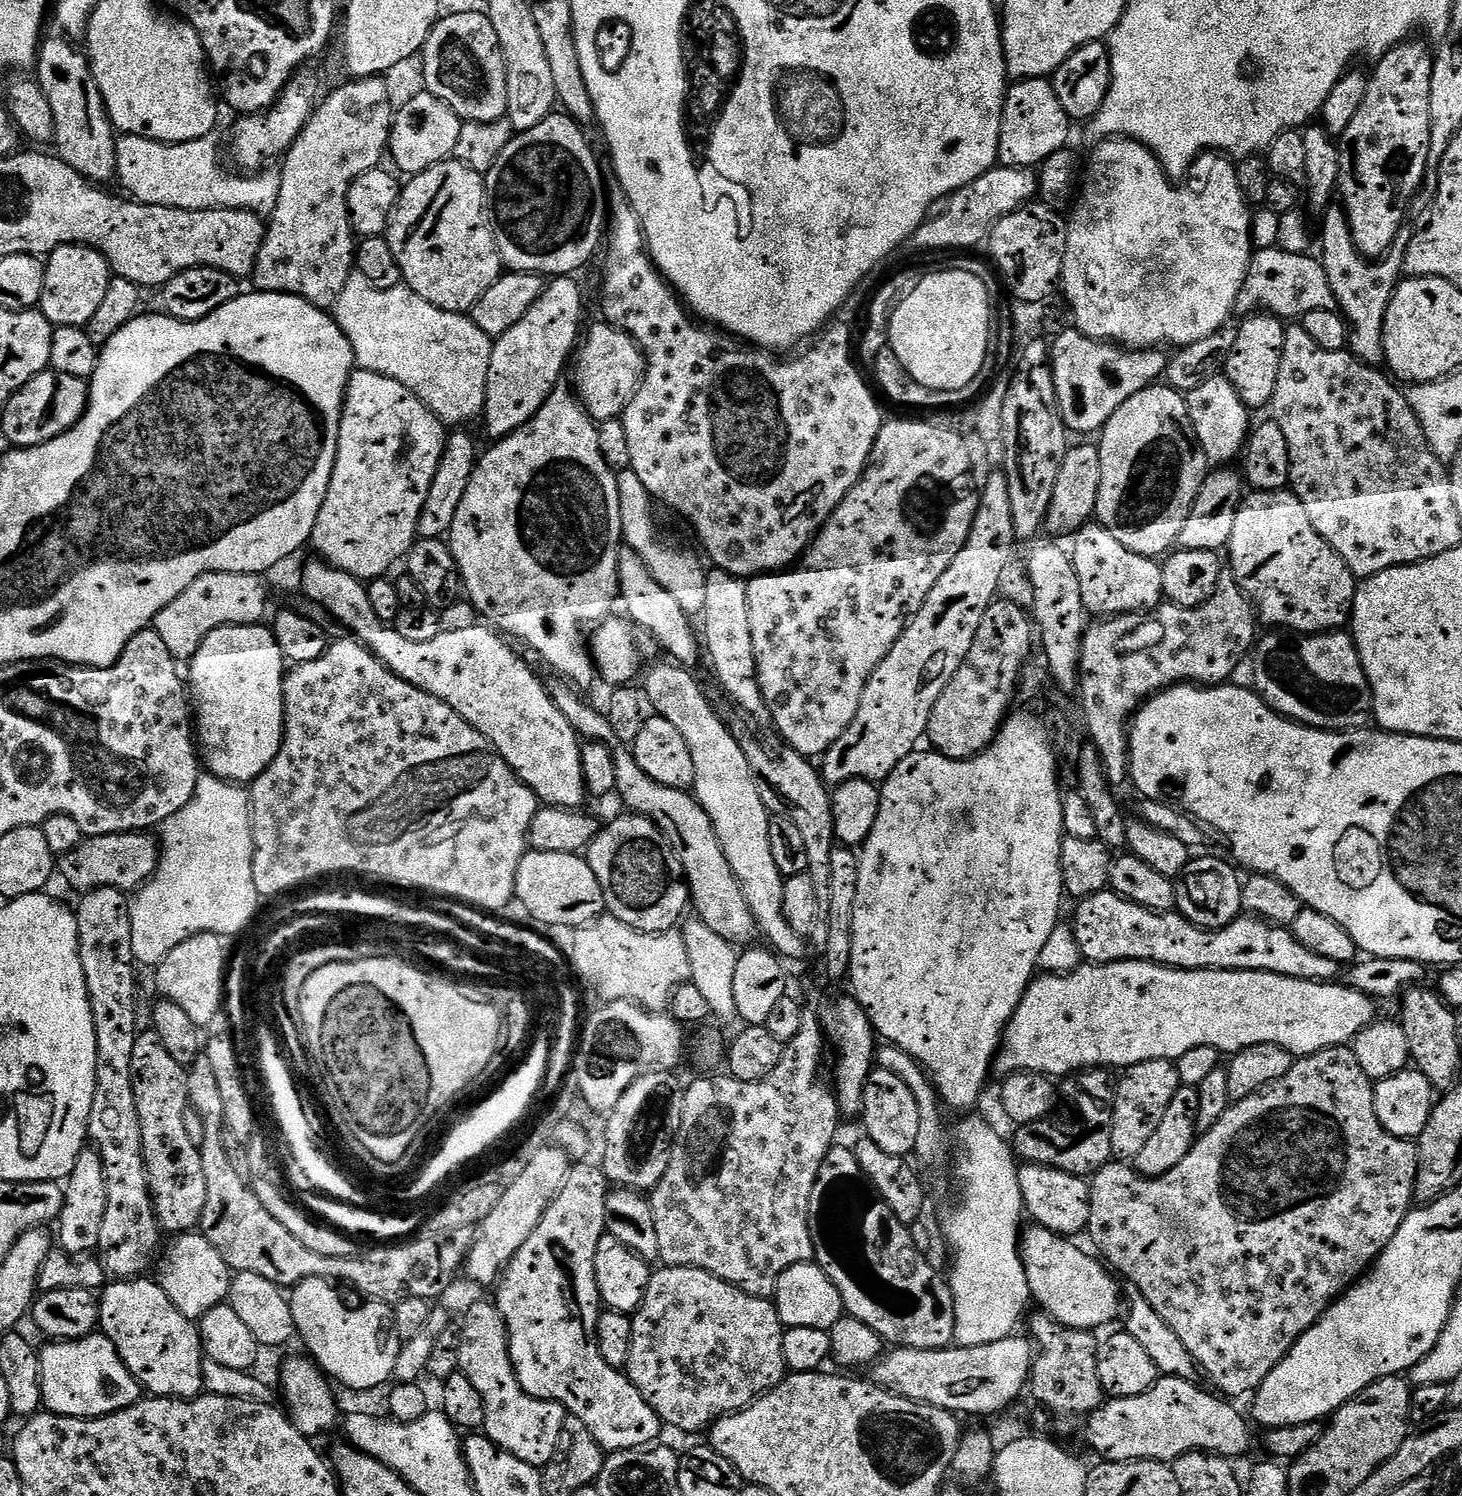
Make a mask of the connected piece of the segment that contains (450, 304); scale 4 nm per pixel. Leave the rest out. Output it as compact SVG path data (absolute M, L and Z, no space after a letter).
M449 158L430 166L425 172L417 172L409 184L400 189L400 197L388 223L386 239L398 266L402 266L404 284L418 298L426 298L438 310L447 312L471 313L474 302L498 282L506 265L500 257L500 247L496 241L494 213L488 195L485 177L473 170L469 164Z

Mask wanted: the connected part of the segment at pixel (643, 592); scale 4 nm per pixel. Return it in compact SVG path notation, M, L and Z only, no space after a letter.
M627 546L621 548L618 578L620 579L619 599L622 604L624 600L623 611L628 619L633 620L644 632L647 632L659 647L661 644L673 656L669 657L677 665L689 670L695 669L695 664L700 660L700 654L702 658L702 644L698 639L697 629L695 632L691 622L688 621L691 620L690 613L682 610L682 606L678 606L678 601L671 596L670 590L666 590L666 586L661 586L658 578L650 574L646 562L642 562L642 558L633 548Z

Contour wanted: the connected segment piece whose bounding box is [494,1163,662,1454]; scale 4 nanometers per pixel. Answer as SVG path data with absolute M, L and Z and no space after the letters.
M573 1163L558 1194L548 1203L546 1214L538 1222L534 1234L526 1238L522 1250L504 1267L495 1289L494 1303L506 1322L508 1349L514 1374L526 1394L539 1400L555 1400L564 1405L565 1413L582 1418L605 1453L629 1452L635 1448L655 1445L662 1421L638 1394L621 1369L610 1366L598 1350L596 1327L602 1311L600 1291L594 1274L594 1254L598 1242L606 1234L606 1198L610 1191L609 1173L596 1164Z

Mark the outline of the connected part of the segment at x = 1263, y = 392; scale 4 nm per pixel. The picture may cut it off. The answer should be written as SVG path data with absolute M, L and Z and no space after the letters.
M1252 314L1238 324L1234 338L1234 350L1224 366L1223 375L1234 382L1234 390L1247 404L1256 410L1271 405L1274 386L1278 382L1278 366L1282 362L1282 342L1284 341L1285 321L1271 314Z

